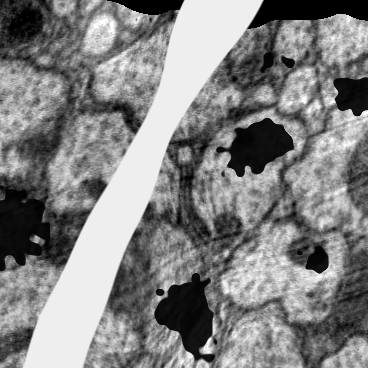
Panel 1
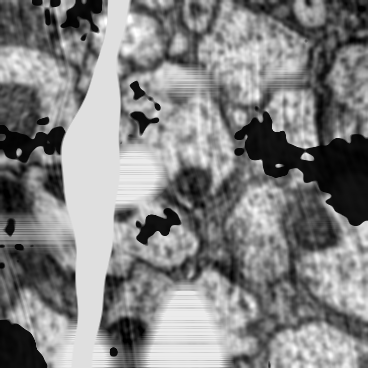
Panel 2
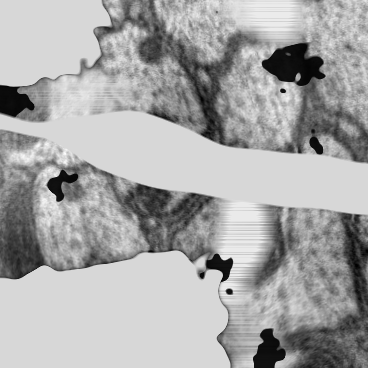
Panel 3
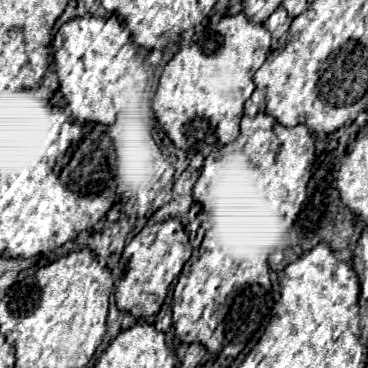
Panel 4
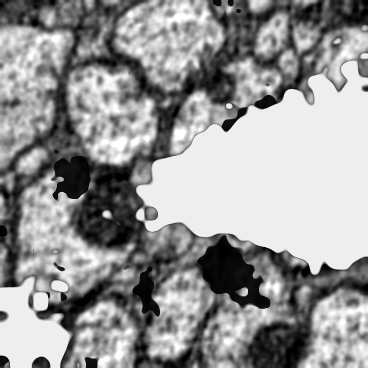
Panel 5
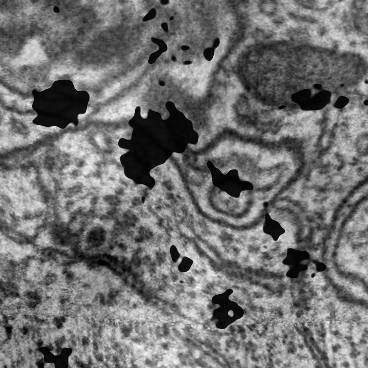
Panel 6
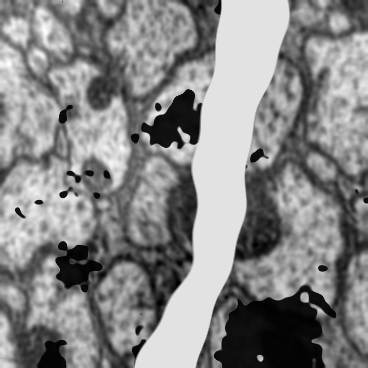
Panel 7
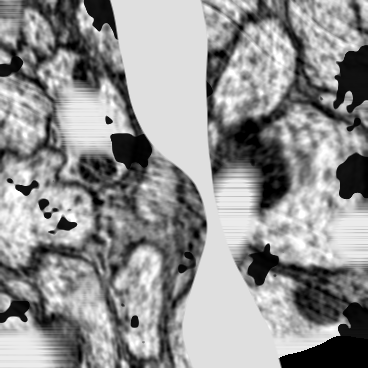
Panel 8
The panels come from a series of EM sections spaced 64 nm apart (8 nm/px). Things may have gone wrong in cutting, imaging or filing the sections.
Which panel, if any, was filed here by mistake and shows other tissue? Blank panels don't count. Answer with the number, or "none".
6

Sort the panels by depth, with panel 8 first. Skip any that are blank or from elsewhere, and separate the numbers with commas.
8, 7, 5, 4, 3, 2, 1

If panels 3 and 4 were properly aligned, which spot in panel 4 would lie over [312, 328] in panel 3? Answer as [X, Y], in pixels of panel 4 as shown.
[32, 256]

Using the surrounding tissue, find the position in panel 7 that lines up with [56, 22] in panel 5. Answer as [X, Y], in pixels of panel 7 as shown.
[327, 29]

